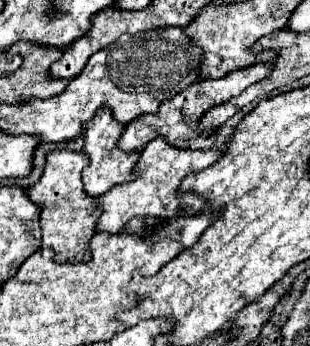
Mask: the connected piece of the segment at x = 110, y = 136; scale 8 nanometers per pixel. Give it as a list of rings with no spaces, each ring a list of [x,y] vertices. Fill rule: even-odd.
[[[108,106],[98,108],[98,112],[94,114],[94,120],[88,122],[86,132],[84,132],[84,150],[82,152],[88,154],[90,166],[84,168],[82,180],[84,180],[84,190],[90,196],[106,194],[114,186],[134,180],[134,168],[136,168],[138,160],[140,160],[140,152],[136,152],[136,150],[124,152],[124,150],[118,148],[118,140],[120,140],[122,132],[124,132],[124,126],[118,120],[114,120]]]

